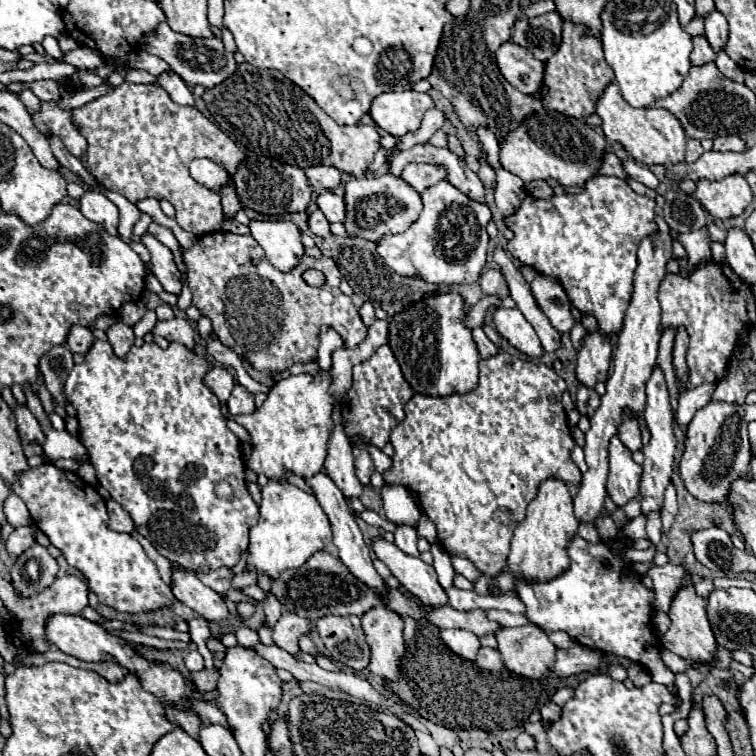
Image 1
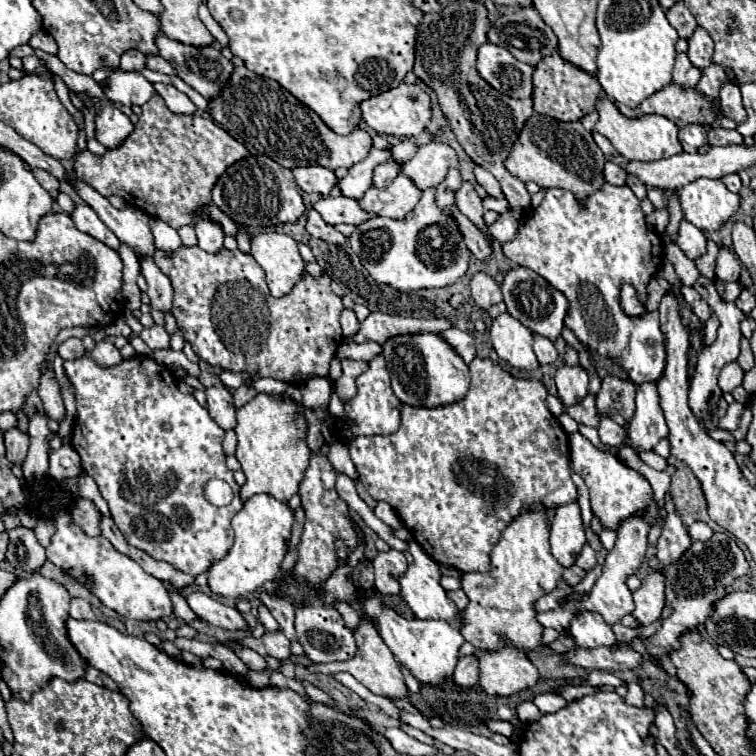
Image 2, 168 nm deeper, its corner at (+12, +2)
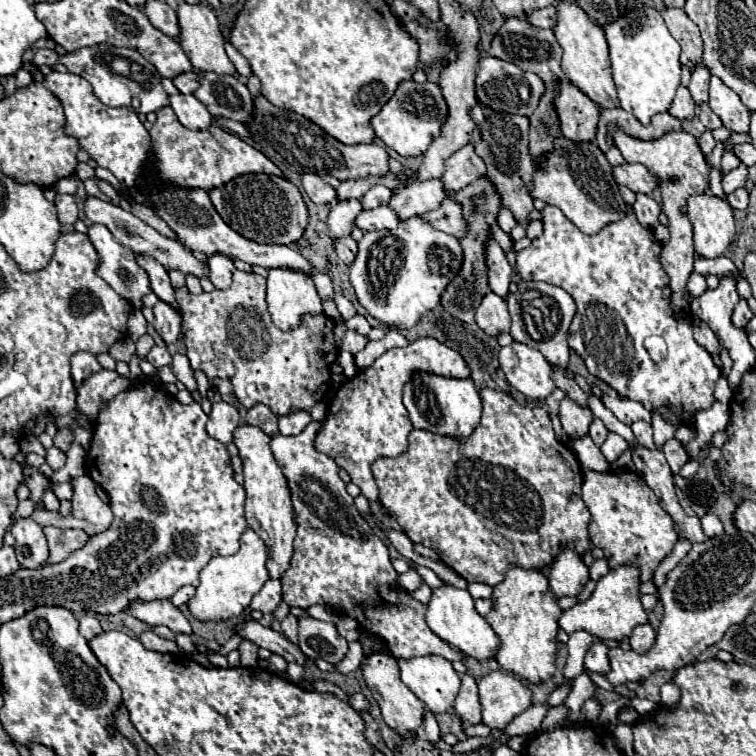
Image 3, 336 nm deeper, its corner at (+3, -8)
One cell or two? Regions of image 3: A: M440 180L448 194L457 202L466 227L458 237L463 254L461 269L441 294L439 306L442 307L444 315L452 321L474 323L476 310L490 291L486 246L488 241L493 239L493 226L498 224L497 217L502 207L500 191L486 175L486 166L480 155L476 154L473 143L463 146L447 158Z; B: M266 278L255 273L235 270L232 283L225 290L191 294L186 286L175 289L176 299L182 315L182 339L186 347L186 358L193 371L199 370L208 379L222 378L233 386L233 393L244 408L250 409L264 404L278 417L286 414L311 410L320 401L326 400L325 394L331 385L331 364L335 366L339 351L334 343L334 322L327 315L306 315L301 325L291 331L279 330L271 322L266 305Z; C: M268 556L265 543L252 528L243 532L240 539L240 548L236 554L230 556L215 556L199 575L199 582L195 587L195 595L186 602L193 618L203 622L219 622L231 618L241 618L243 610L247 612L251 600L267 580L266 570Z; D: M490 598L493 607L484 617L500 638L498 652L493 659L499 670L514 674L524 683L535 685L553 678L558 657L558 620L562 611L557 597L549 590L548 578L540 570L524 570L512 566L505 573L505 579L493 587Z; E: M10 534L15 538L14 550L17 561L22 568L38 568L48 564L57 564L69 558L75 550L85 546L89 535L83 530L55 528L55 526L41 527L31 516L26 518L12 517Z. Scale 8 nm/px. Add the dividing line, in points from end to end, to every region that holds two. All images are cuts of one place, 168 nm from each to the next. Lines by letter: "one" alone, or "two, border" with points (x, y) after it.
A: two, border (485, 175), (482, 174), (473, 181), (470, 181), (451, 196)
B: one
C: one
D: one
E: two, border (44, 527), (43, 532), (48, 547), (46, 562)

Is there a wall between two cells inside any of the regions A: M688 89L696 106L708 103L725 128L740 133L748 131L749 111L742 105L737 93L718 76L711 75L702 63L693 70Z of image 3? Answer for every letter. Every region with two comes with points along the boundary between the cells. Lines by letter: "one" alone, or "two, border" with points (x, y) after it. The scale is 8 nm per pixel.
A: two, border (712, 75), (708, 80), (708, 102)

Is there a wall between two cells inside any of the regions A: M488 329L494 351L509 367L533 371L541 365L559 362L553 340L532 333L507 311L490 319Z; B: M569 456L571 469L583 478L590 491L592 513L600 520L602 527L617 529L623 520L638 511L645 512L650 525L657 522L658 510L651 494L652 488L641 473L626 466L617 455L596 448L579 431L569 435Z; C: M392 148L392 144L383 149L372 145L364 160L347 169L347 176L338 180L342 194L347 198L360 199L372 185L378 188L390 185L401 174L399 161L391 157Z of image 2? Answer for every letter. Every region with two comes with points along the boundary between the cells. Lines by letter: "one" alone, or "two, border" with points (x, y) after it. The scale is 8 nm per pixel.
A: two, border (533, 333), (532, 348), (540, 365)
B: one
C: two, border (390, 157), (373, 170), (373, 184)

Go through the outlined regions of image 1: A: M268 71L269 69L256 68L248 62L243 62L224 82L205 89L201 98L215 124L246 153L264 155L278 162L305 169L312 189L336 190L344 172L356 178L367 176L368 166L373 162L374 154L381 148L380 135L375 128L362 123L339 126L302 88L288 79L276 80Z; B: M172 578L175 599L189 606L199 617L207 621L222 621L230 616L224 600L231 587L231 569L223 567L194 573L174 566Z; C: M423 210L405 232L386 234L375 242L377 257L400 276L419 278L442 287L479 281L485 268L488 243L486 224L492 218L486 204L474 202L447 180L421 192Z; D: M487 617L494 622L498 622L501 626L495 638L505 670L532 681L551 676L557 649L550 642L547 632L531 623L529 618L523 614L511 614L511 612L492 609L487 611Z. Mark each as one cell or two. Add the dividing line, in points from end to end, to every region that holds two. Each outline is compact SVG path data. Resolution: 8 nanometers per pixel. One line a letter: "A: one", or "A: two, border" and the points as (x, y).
A: two, border (304, 168), (318, 164), (333, 165), (342, 172)
B: two, border (196, 573), (195, 575), (203, 583), (224, 597)
C: one
D: two, border (530, 623), (515, 626), (501, 627)

